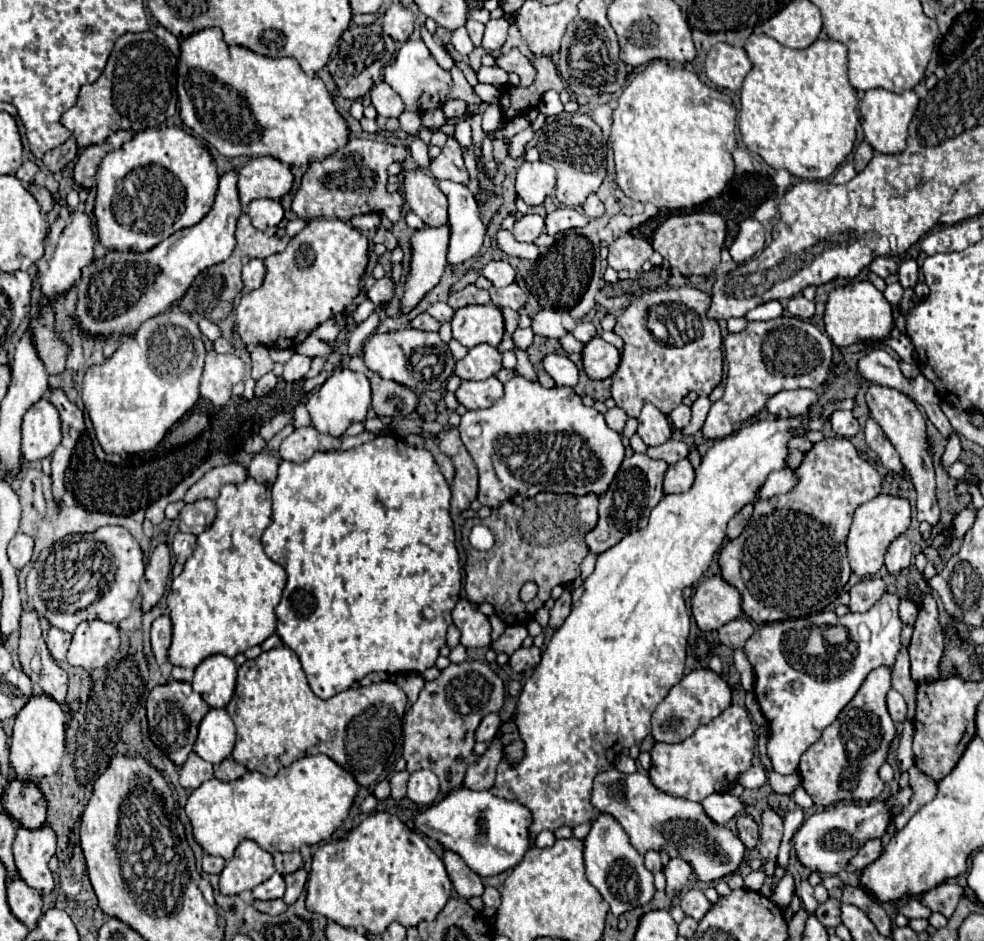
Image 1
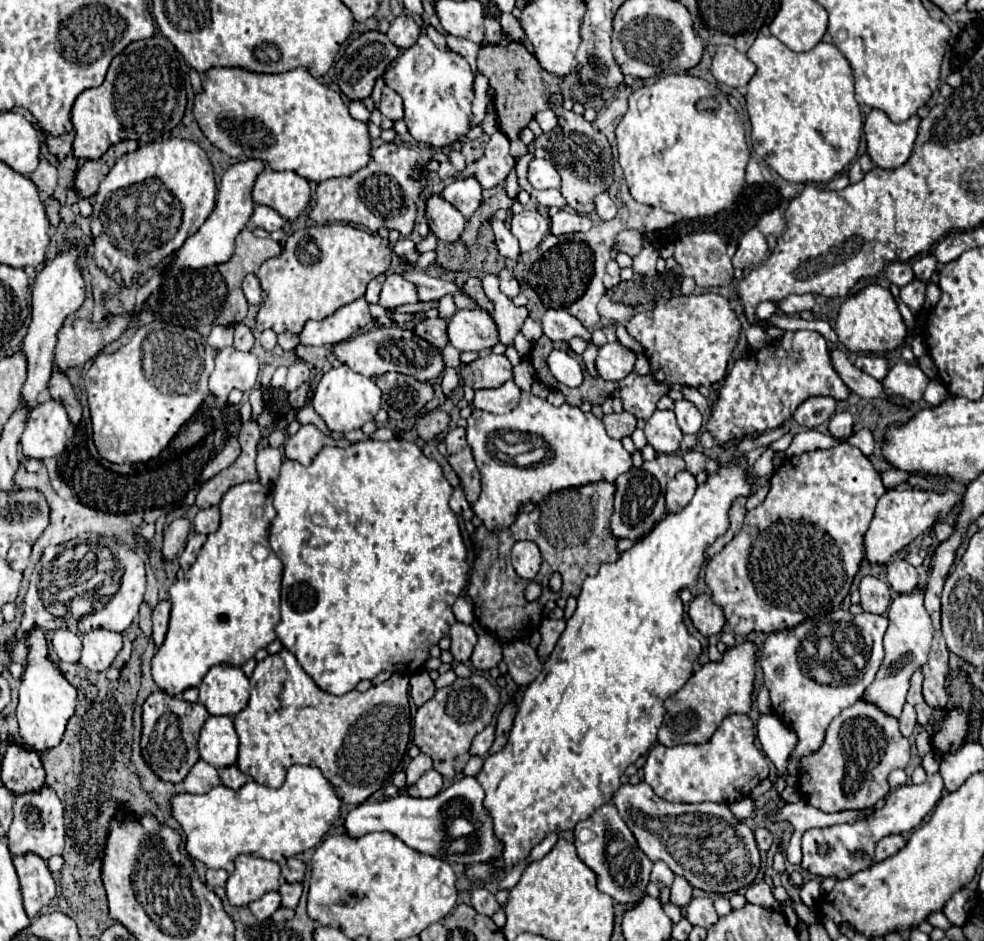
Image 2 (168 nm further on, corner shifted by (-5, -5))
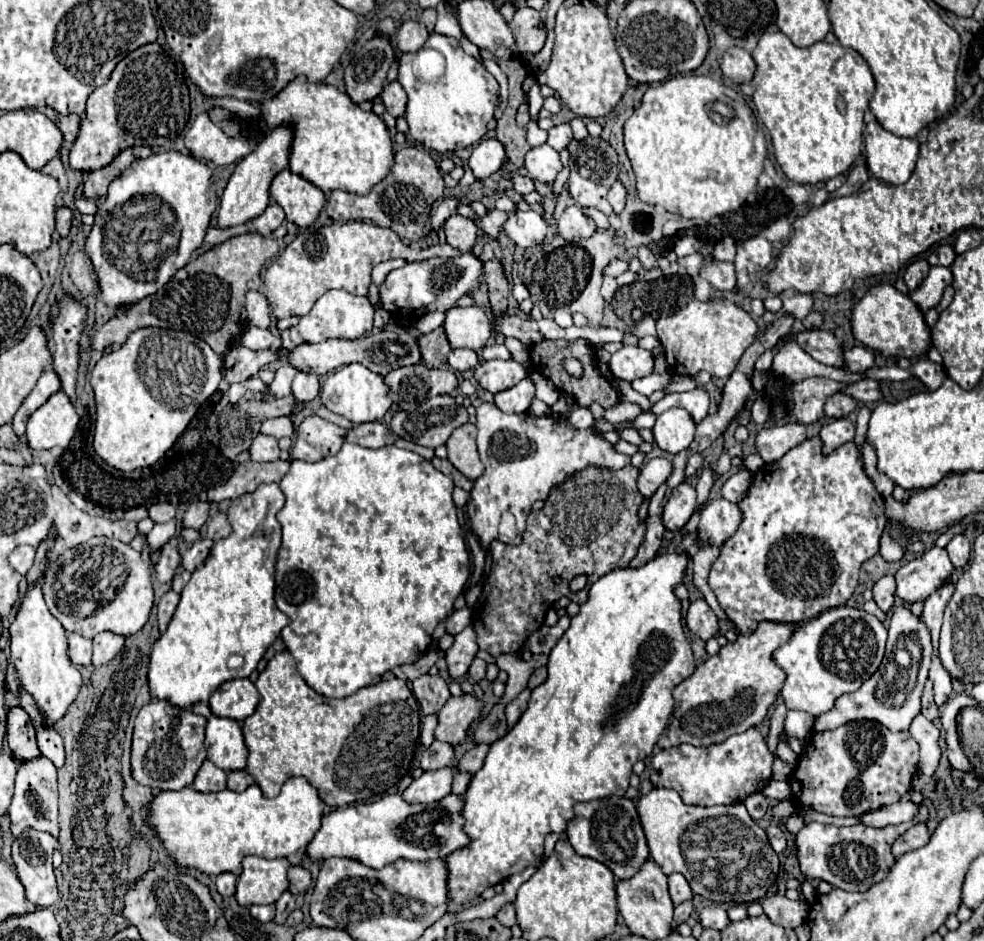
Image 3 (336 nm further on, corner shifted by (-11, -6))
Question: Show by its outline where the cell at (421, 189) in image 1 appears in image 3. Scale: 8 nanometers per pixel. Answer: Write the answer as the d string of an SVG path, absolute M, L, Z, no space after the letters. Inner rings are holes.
M451 215L445 221L445 235L447 235L447 243L455 249L459 249L461 253L467 253L475 247L479 229L477 225L461 215Z

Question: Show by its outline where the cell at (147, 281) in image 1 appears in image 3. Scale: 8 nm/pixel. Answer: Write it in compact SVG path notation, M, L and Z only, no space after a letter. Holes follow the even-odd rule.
M279 125L279 129L271 129L271 133L267 133L257 143L255 151L251 151L247 157L243 157L237 163L237 167L221 195L219 227L241 225L249 219L259 217L265 211L265 207L269 205L269 185L271 185L273 177L289 165L289 149L291 149L291 125Z

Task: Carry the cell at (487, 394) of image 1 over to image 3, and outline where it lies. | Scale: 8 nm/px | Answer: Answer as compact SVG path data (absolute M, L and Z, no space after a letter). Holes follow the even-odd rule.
M529 377L519 381L515 387L495 395L495 405L503 413L525 413L535 397L535 385Z

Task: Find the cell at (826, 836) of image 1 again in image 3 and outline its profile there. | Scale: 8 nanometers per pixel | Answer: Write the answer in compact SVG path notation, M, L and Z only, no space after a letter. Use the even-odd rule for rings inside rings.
M919 805L919 813L913 821L887 825L883 829L867 829L867 825L835 827L835 825L809 823L797 833L795 839L801 873L809 879L821 879L845 891L867 891L871 885L883 881L891 865L895 863L895 857L891 853L891 845L895 843L895 839L901 837L909 827L925 821L927 821L927 807Z

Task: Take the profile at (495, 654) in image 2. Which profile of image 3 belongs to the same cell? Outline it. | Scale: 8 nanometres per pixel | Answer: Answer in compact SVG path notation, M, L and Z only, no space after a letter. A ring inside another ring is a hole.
M475 657L471 667L469 667L469 681L471 683L479 683L481 679L485 679L485 671L487 671L487 663L483 659Z

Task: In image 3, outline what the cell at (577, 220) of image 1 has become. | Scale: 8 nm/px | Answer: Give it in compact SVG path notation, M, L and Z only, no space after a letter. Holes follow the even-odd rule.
M569 205L565 207L563 215L557 221L559 227L559 235L565 237L567 241L581 241L581 239L589 239L595 231L597 225L591 217L587 217L579 205Z

